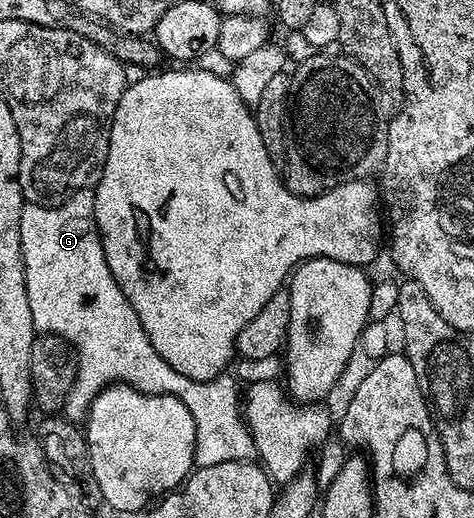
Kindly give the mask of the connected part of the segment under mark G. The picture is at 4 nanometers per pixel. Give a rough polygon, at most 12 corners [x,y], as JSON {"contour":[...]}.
{"contour":[[95,196],[24,205],[39,334],[74,346],[62,417],[122,384],[189,408],[199,466],[256,455],[240,383],[169,368],[95,223]]}

